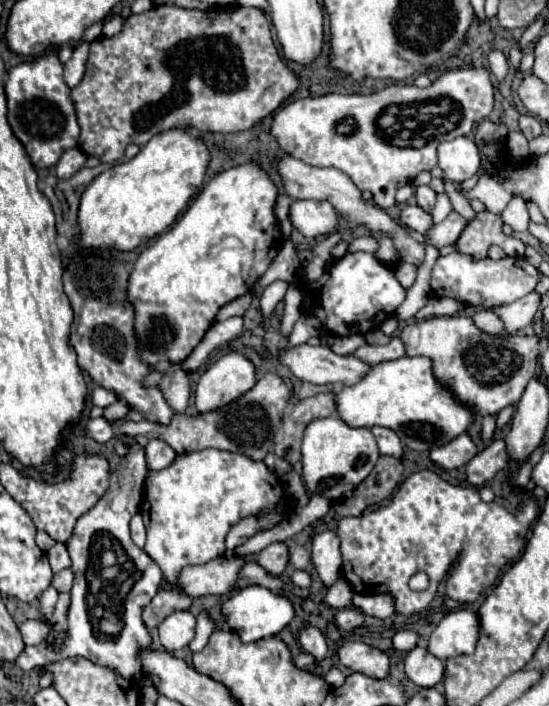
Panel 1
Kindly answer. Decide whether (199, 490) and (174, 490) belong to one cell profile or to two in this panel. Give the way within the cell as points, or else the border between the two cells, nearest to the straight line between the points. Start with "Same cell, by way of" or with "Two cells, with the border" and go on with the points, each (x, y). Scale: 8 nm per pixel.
Same cell, by way of (186, 490)

